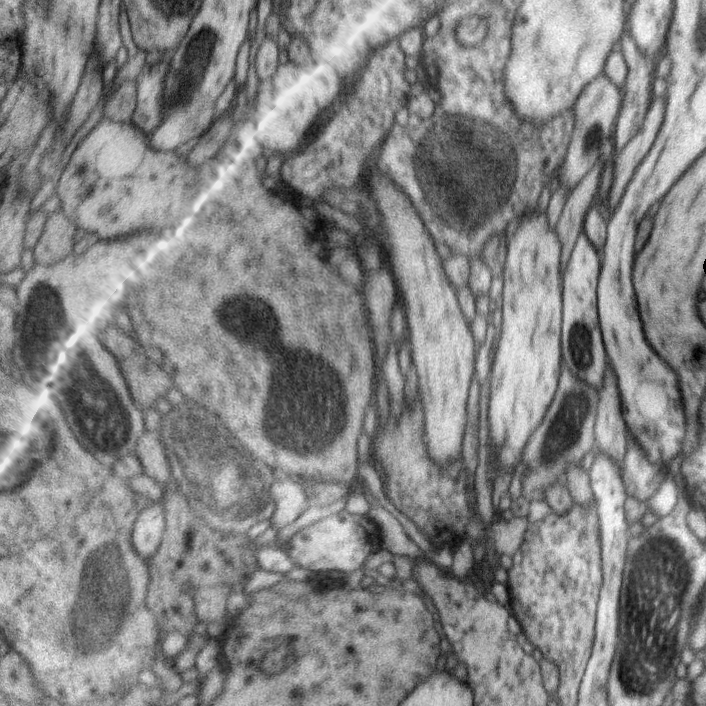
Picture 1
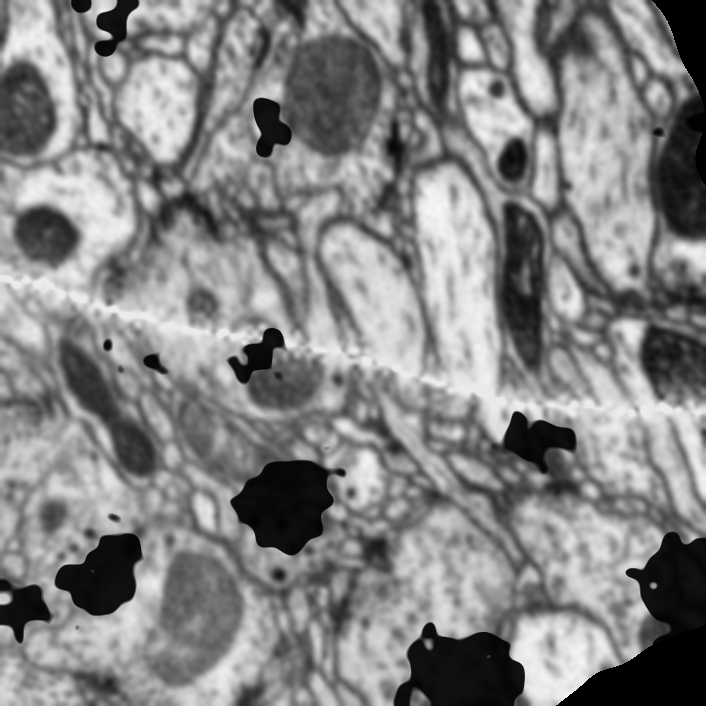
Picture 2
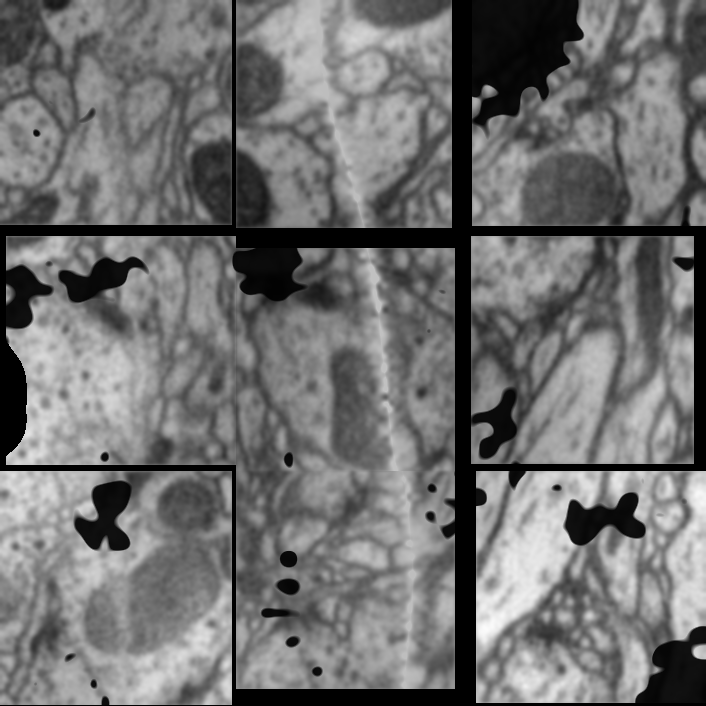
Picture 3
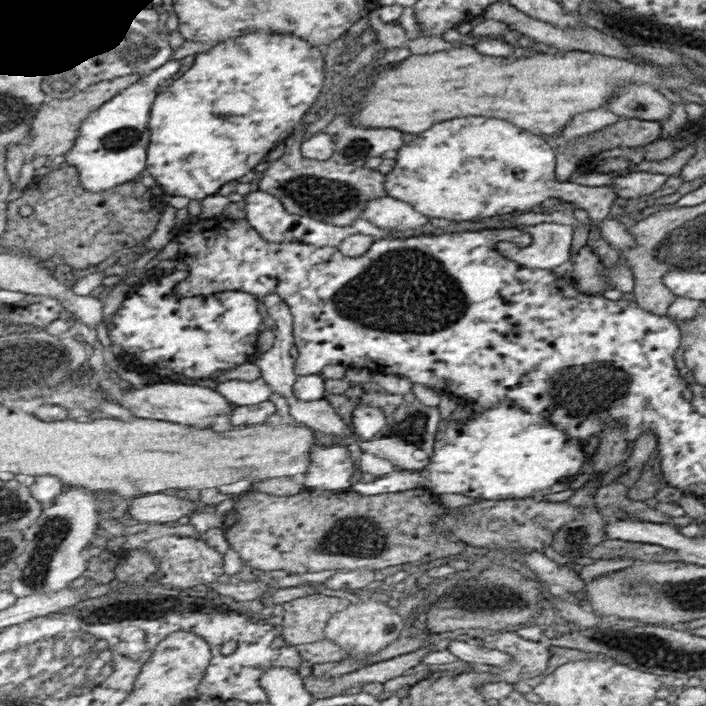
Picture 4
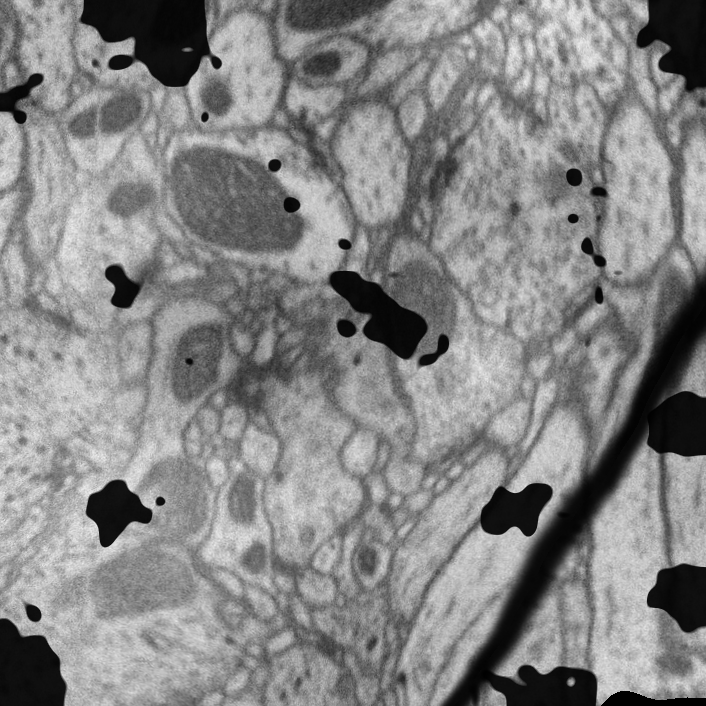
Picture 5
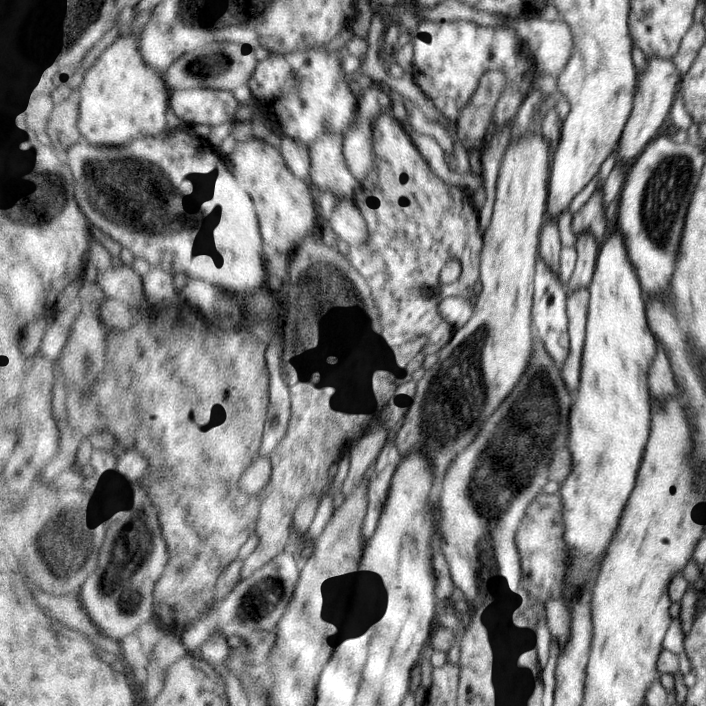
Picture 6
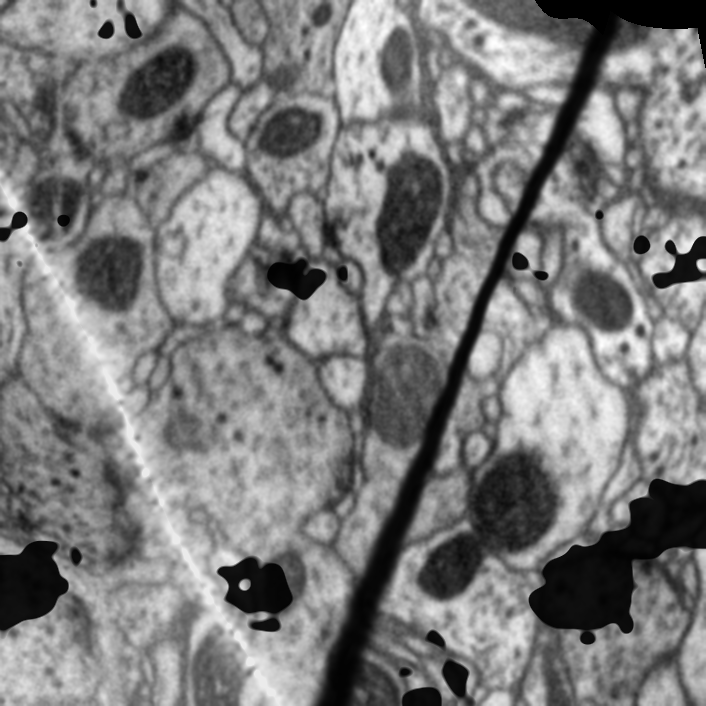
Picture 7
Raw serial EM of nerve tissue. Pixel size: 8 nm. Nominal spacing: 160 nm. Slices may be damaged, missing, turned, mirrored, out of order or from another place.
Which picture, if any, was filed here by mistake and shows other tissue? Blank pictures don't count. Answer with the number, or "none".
4

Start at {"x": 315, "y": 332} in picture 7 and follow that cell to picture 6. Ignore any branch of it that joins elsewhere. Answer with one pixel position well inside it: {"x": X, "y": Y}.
{"x": 282, "y": 198}

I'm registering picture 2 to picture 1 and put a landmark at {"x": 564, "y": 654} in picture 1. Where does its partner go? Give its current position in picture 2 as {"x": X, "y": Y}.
{"x": 652, "y": 495}

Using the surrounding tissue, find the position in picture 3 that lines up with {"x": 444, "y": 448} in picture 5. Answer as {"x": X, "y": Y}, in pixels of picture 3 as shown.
{"x": 438, "y": 460}

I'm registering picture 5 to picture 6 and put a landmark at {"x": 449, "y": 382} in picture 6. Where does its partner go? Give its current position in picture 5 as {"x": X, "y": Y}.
{"x": 574, "y": 390}

